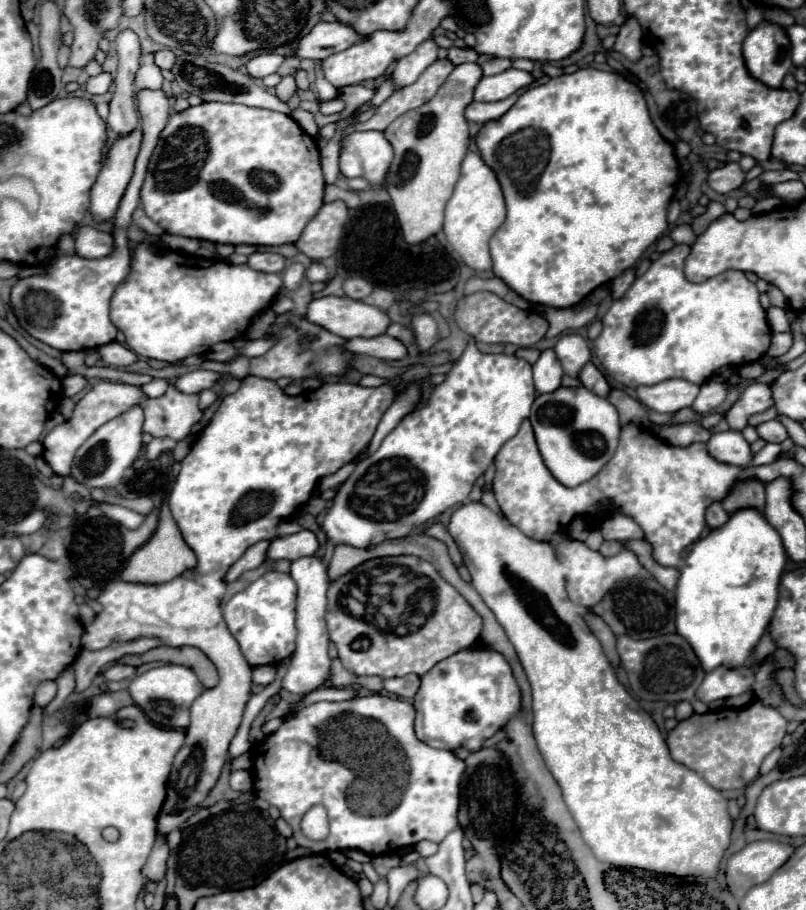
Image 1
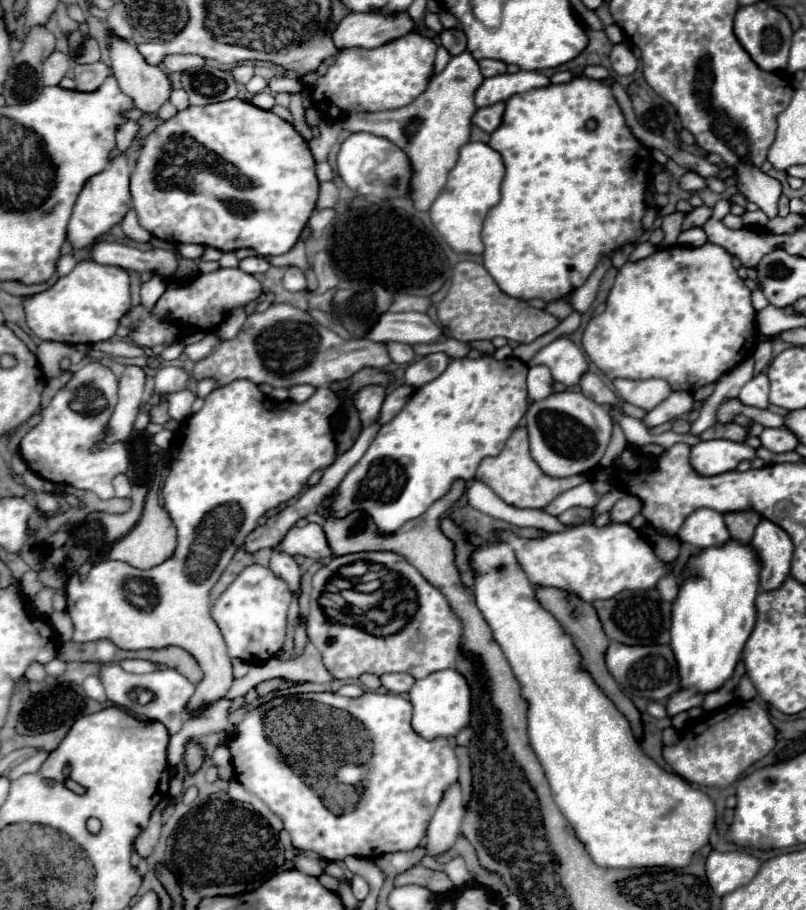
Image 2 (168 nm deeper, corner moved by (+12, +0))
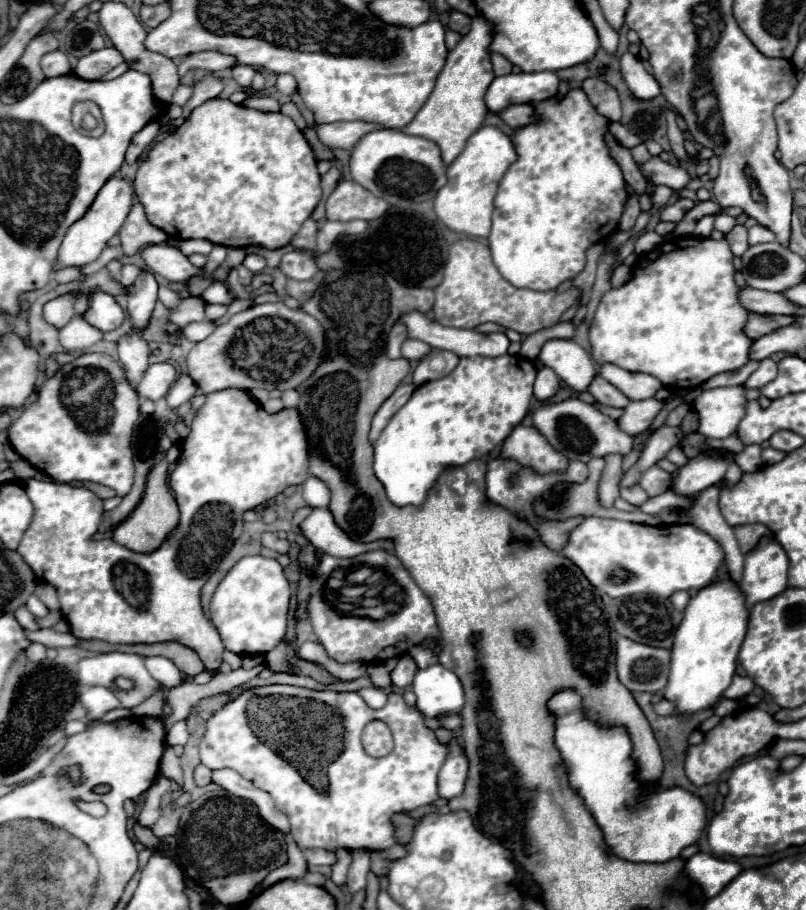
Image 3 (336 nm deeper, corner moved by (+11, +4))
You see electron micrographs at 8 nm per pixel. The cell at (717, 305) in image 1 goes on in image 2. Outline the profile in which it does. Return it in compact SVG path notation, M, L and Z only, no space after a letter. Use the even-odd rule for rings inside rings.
M716 244L698 248L670 246L656 250L644 260L622 266L606 298L604 312L588 322L582 334L582 346L610 380L664 378L674 390L694 392L704 384L716 382L722 374L752 356L758 344L758 328L754 328L754 322L756 310L750 302L750 290L740 280L732 256L724 248Z

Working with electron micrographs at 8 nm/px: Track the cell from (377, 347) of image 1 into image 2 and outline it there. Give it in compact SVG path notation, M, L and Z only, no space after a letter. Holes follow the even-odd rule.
M386 342L386 350L392 358L392 362L396 364L408 364L414 360L414 352L408 344L400 344L400 342Z

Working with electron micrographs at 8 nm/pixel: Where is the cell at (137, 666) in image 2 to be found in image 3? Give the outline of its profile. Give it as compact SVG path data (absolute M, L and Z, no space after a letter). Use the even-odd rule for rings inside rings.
M163 656L145 658L145 666L149 668L149 674L157 682L165 684L167 688L175 688L175 686L179 686L185 680L185 676L181 674L181 670L171 660L165 660Z

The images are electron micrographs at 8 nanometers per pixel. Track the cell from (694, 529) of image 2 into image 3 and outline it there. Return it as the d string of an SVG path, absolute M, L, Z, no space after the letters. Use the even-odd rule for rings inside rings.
M717 482L713 486L709 486L699 498L697 504L691 508L691 520L689 524L695 524L697 528L709 532L715 540L721 542L725 554L727 554L727 568L731 574L731 580L735 584L741 582L743 576L743 560L745 556L741 554L733 528L725 522L725 518L719 512L717 500L719 500L719 492L721 492L723 482Z

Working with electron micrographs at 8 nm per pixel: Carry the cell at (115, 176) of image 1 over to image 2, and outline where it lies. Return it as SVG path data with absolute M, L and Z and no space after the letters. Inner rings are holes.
M118 154L100 174L86 180L74 204L74 212L68 224L68 240L72 242L74 248L90 248L98 240L98 236L106 234L112 226L122 222L124 214L130 210L130 190L128 190L130 172L132 170L128 158L124 154Z

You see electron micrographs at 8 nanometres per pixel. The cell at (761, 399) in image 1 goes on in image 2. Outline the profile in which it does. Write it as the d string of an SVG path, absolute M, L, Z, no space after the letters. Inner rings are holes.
M758 374L748 384L744 384L744 388L738 394L738 400L744 406L766 410L768 408L768 390L770 390L770 386L768 386L766 374Z

